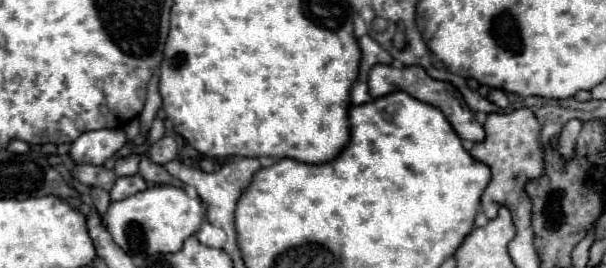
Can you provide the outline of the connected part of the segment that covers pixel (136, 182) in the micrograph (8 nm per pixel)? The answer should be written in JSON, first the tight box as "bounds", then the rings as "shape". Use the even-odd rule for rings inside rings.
{"bounds":[110,175,148,201],"shape":[[[132,175],[132,177],[118,177],[114,187],[110,189],[110,201],[120,201],[126,199],[130,195],[136,195],[138,191],[144,191],[148,185],[140,175]]]}

